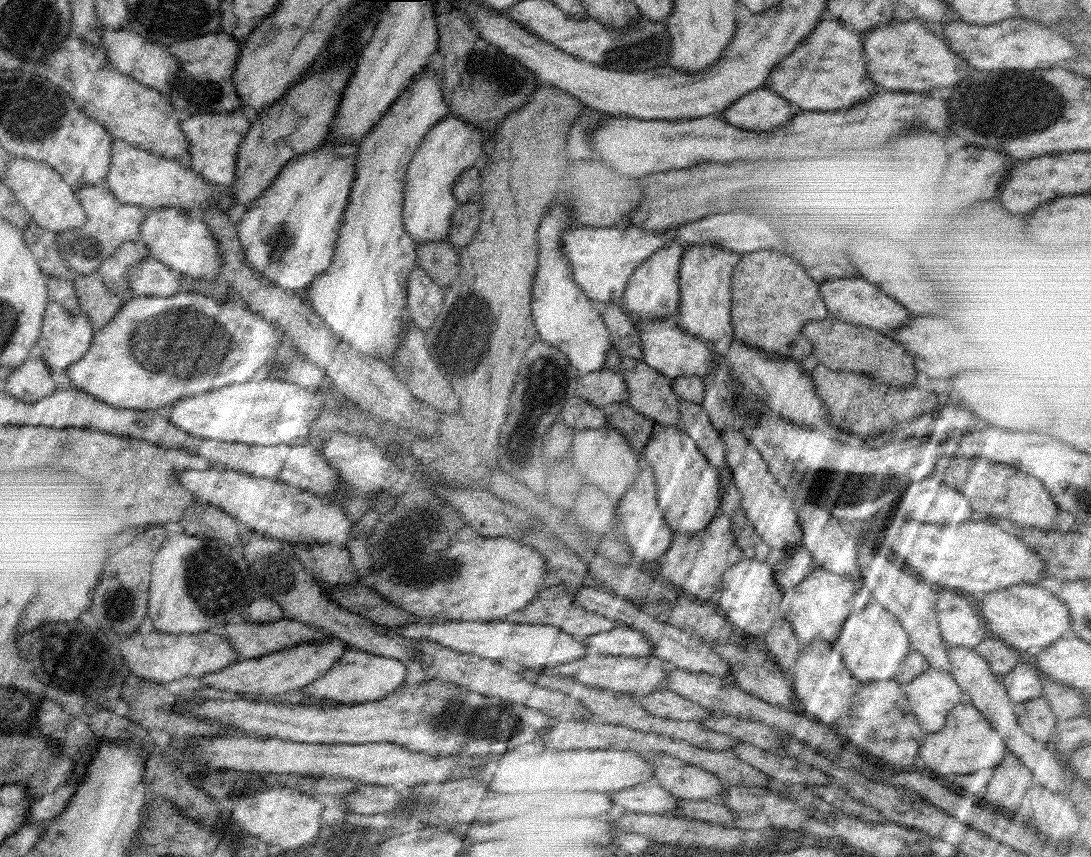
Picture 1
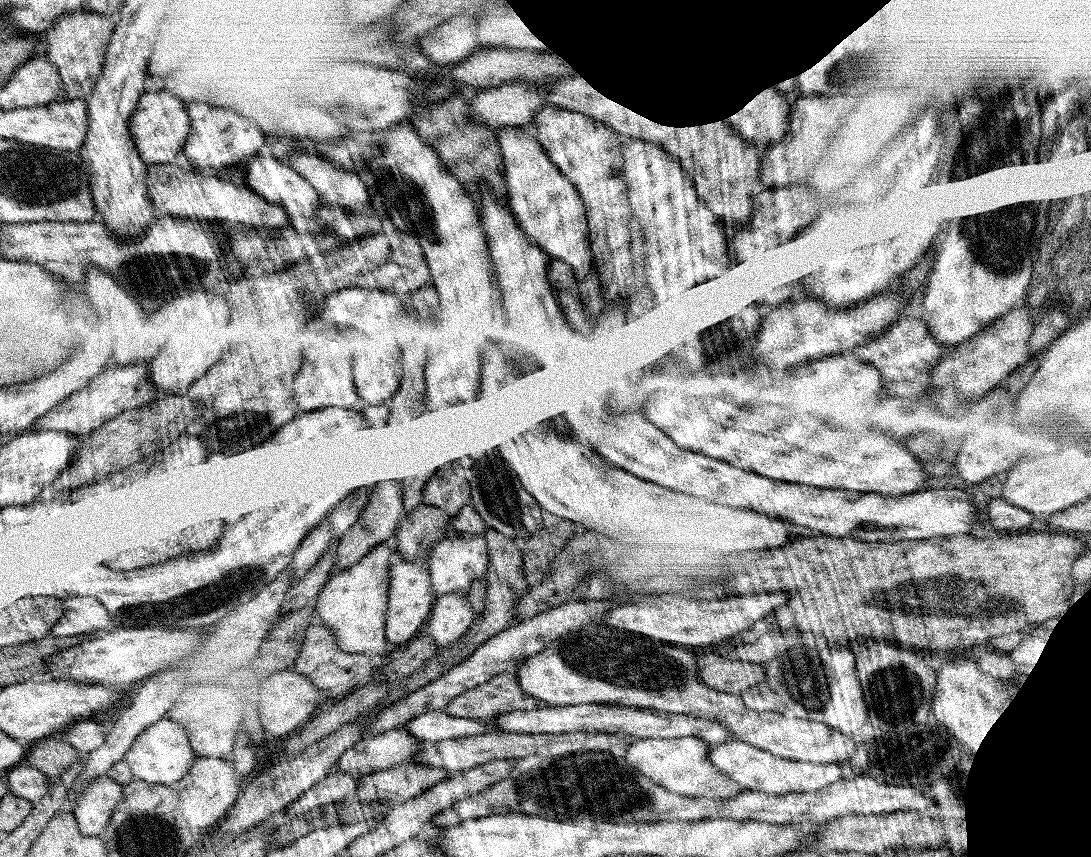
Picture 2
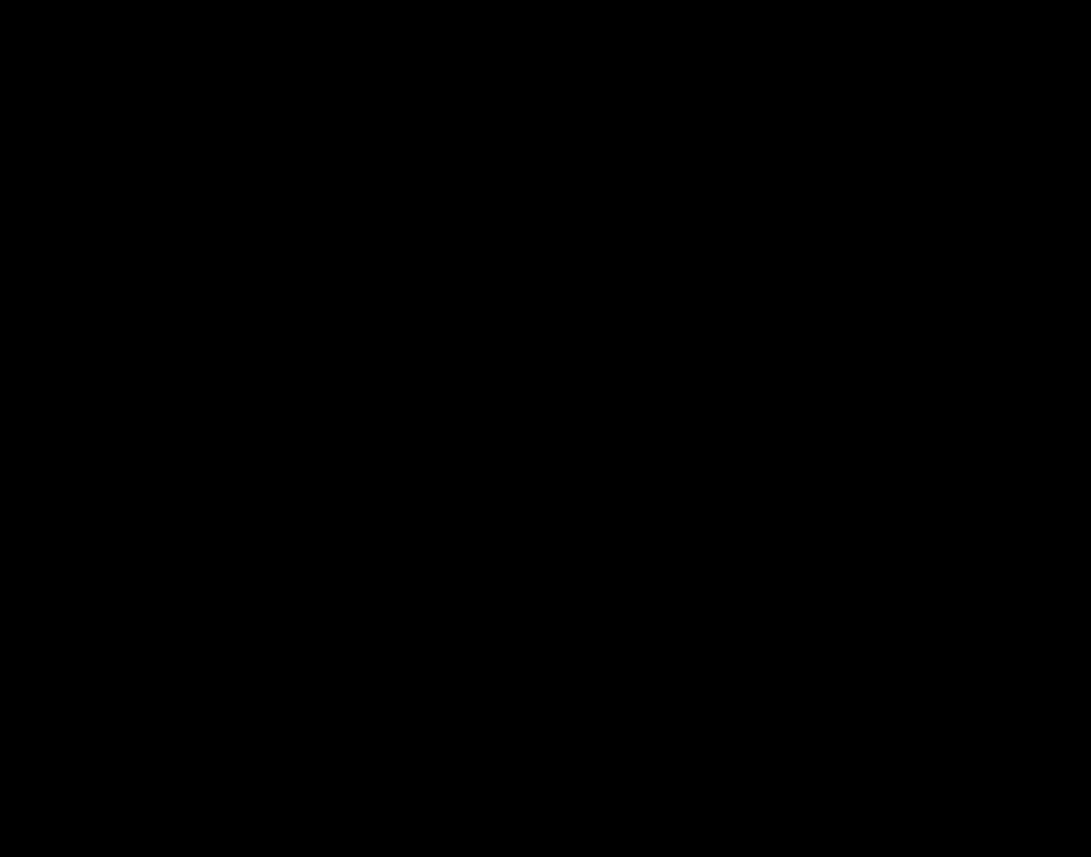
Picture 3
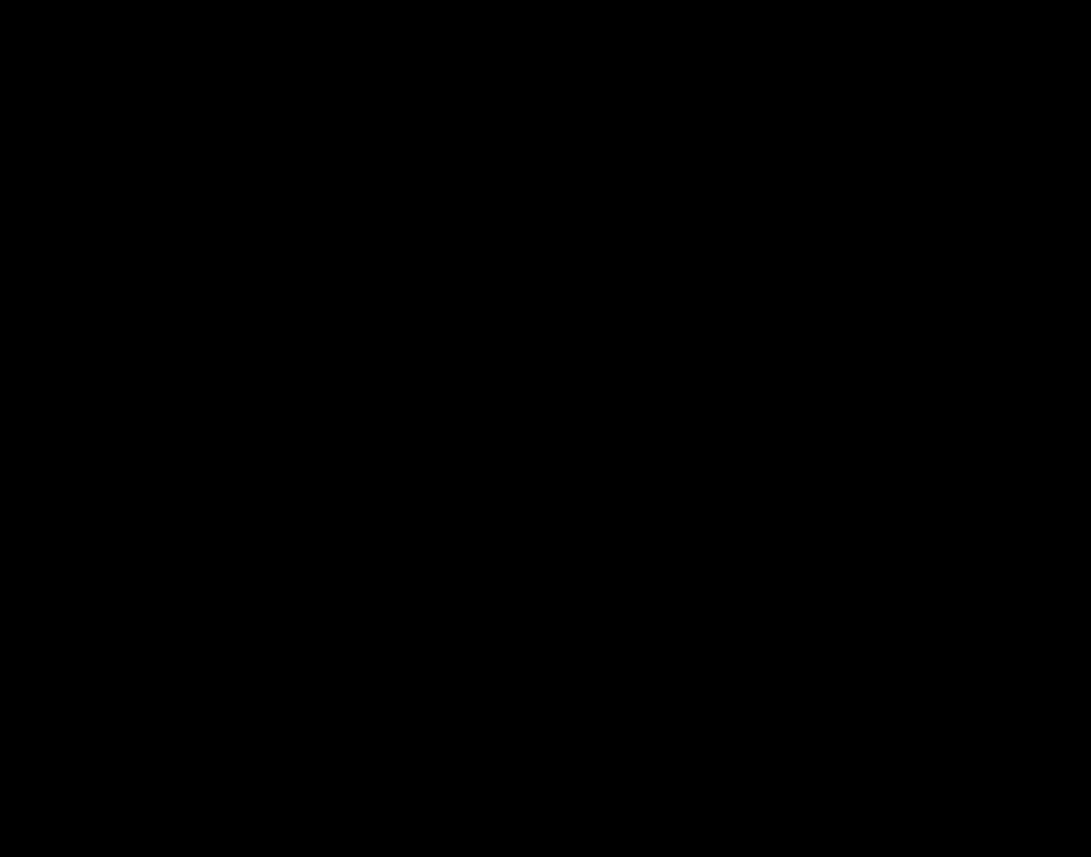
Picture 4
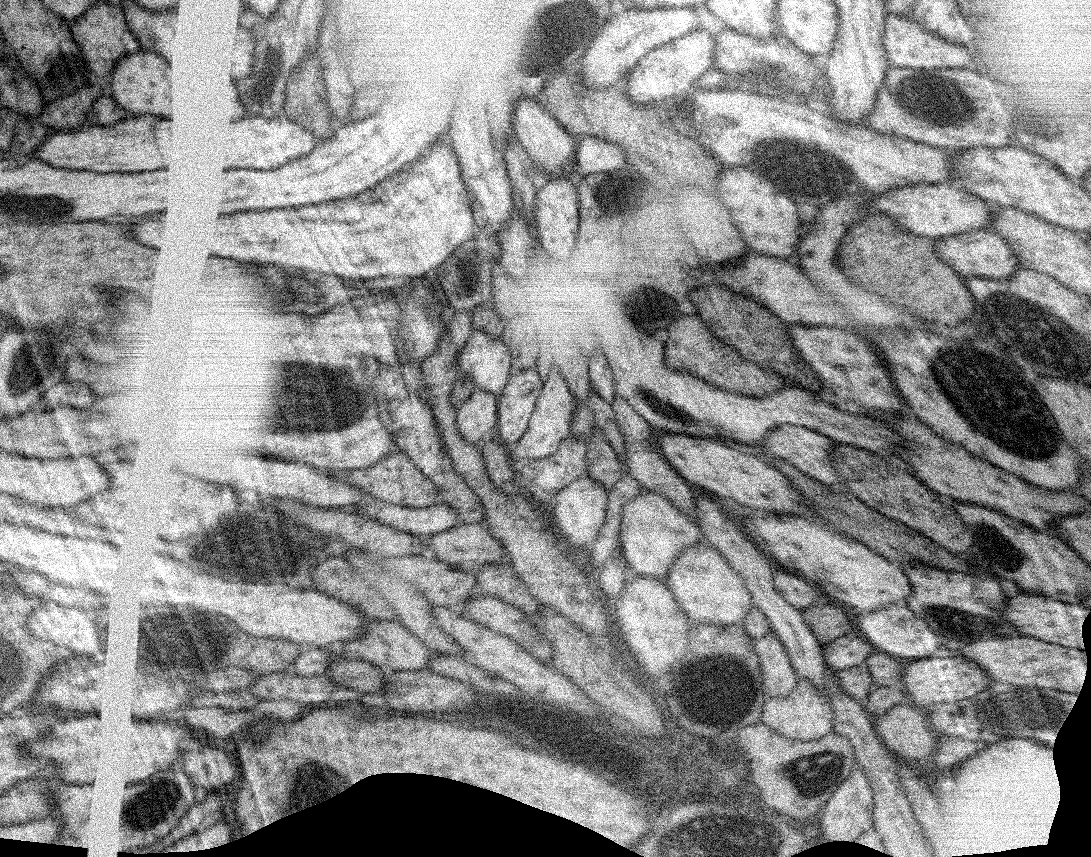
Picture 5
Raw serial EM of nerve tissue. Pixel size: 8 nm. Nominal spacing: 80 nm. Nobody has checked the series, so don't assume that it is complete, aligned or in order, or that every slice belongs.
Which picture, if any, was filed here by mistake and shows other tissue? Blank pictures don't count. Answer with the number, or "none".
none

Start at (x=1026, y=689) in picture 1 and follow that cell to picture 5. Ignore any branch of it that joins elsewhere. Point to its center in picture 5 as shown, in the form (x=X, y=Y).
(x=850, y=652)

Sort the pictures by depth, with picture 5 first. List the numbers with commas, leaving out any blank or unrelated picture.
5, 2, 1

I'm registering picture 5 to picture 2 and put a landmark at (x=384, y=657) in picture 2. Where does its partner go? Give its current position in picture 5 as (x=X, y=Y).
(x=519, y=454)

